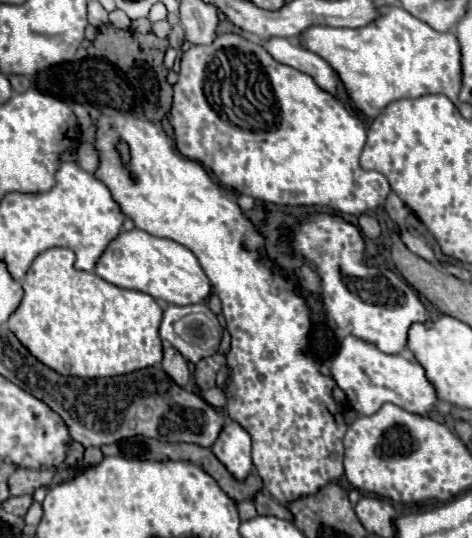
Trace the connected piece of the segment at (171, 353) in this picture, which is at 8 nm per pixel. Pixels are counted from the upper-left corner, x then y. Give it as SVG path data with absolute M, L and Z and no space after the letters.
M164 342L164 358L162 358L162 368L164 372L178 384L178 386L186 386L190 380L190 372L188 372L188 364L184 360L184 356L172 348L170 344Z

